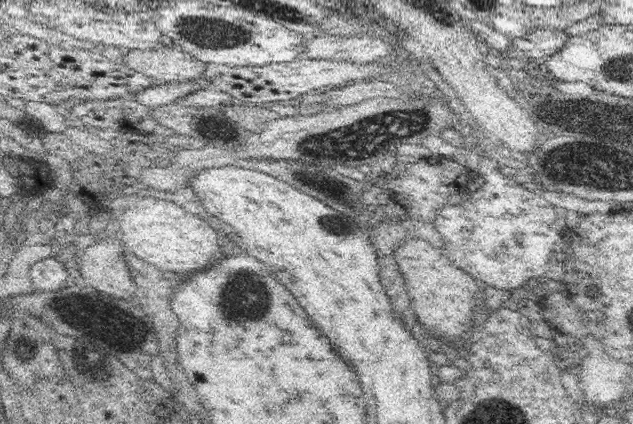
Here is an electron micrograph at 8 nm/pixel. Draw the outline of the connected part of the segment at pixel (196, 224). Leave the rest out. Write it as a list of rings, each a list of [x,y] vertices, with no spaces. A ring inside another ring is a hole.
[[[150,196],[138,200],[136,204],[124,210],[120,218],[120,228],[122,233],[119,237],[126,244],[127,252],[130,250],[136,258],[146,260],[162,270],[172,270],[178,274],[204,270],[208,264],[215,264],[222,254],[214,228],[204,220],[184,213],[176,199]]]

